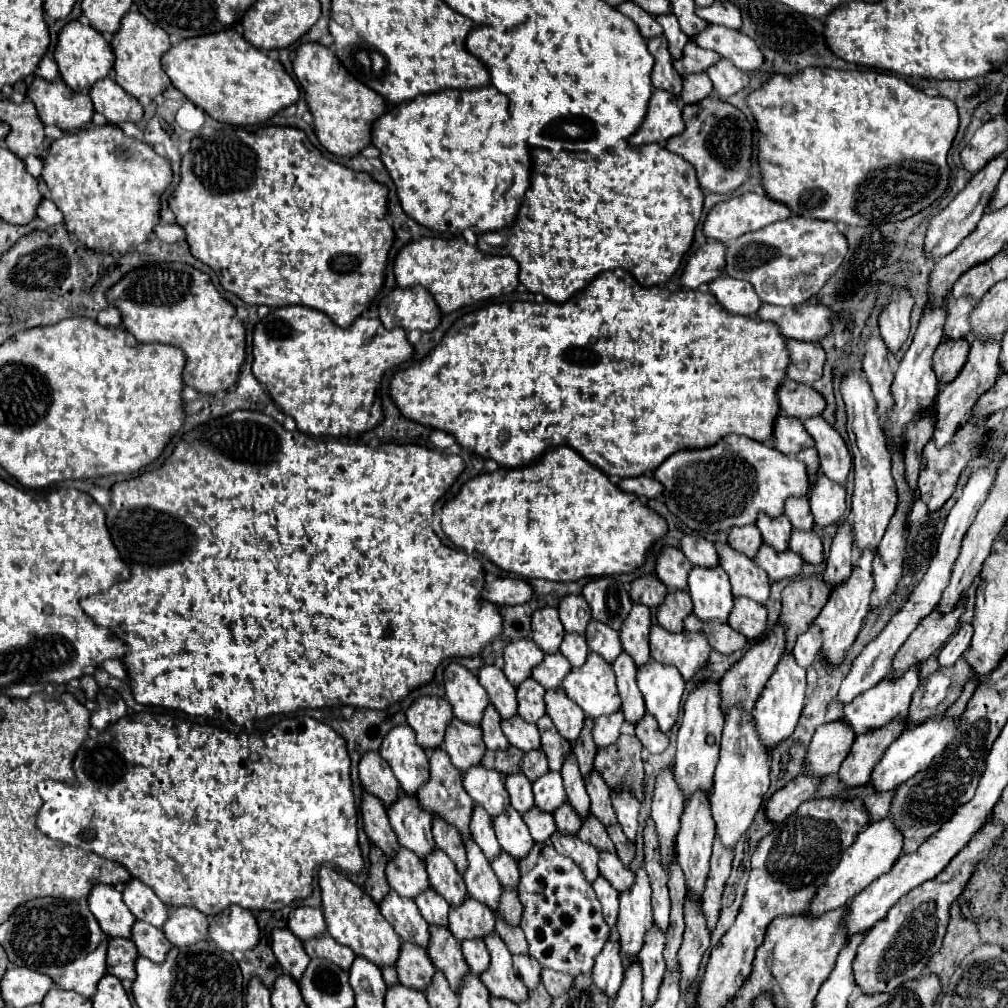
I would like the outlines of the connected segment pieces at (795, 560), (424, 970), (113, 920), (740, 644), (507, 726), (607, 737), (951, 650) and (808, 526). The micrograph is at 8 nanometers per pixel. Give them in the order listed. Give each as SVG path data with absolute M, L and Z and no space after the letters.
M761 545L757 557L755 557L757 565L761 569L767 571L771 581L783 581L783 579L795 579L801 575L801 567L803 567L803 559L791 551L779 553L769 545Z
M403 943L401 945L401 955L397 959L397 975L401 985L417 991L425 991L427 985L431 985L433 975L435 975L435 965L427 957L425 949L419 949L419 945Z
M97 885L89 895L89 909L109 937L131 939L135 915L123 903L123 895L113 885Z
M689 615L685 619L685 629L691 631L691 633L705 633L709 645L723 653L723 655L731 655L735 651L741 651L747 643L747 639L741 635L741 633L735 633L727 623L721 623L721 621L699 621L695 615Z
M513 717L513 719L505 719L501 721L501 729L507 735L509 743L517 749L521 749L523 753L527 753L529 749L541 749L539 745L539 729L533 723L523 721L521 717Z
M615 713L611 717L599 717L593 725L593 741L595 745L601 749L601 747L607 747L611 743L615 743L619 739L619 729L623 725L623 713Z
M963 623L961 629L947 641L947 645L939 651L937 659L939 659L939 665L941 667L951 667L967 649L969 649L969 643L971 643L971 637L973 637L973 627L969 623Z
M791 497L785 501L785 515L789 517L791 525L799 531L813 531L813 513L809 509L807 497Z

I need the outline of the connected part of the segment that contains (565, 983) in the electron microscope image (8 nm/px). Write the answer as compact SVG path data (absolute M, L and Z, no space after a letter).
M543 969L541 981L543 981L543 985L545 985L545 989L549 991L551 997L561 997L573 985L573 977L571 975L557 973L557 971L551 971L551 969Z

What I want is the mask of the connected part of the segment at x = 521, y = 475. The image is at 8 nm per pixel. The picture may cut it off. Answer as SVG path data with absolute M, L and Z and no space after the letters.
M568 445L551 449L541 461L523 469L501 467L495 473L483 473L467 481L459 495L443 507L441 529L457 547L467 553L477 551L503 571L549 581L579 581L585 577L633 573L645 565L651 547L669 533L667 521L659 513L641 503L637 495L621 491L605 473L599 473L595 465L587 465Z

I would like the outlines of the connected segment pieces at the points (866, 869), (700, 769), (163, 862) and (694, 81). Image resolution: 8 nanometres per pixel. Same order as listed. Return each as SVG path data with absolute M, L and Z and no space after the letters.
M891 817L869 823L857 835L855 843L843 853L839 865L829 873L825 885L819 887L815 899L811 901L809 913L811 915L821 915L825 911L847 905L849 899L853 899L857 893L861 893L867 885L871 885L875 879L885 875L887 871L891 871L891 865L895 865L901 851L903 851L903 835L901 835L901 829L891 821Z
M701 683L683 705L683 721L677 733L677 755L673 775L675 781L689 801L695 793L709 793L713 785L715 765L719 763L719 747L723 735L723 713L719 707L719 685L717 683Z
M131 713L97 737L91 737L77 751L73 767L77 775L75 785L63 785L57 781L43 781L37 785L39 795L43 797L43 807L37 815L39 829L51 839L121 863L135 879L147 883L167 907L195 907L209 917L221 913L229 905L241 905L253 913L265 909L279 911L313 893L313 877L321 863L331 863L347 873L359 873L365 867L357 839L357 803L351 783L351 757L347 753L347 743L329 725L319 723L313 717L287 717L265 733L235 735L213 725L171 723L171 717L165 715Z
M697 73L697 75L685 75L683 79L683 91L681 91L681 101L683 103L699 103L705 97L709 97L713 91L711 79L707 73Z

